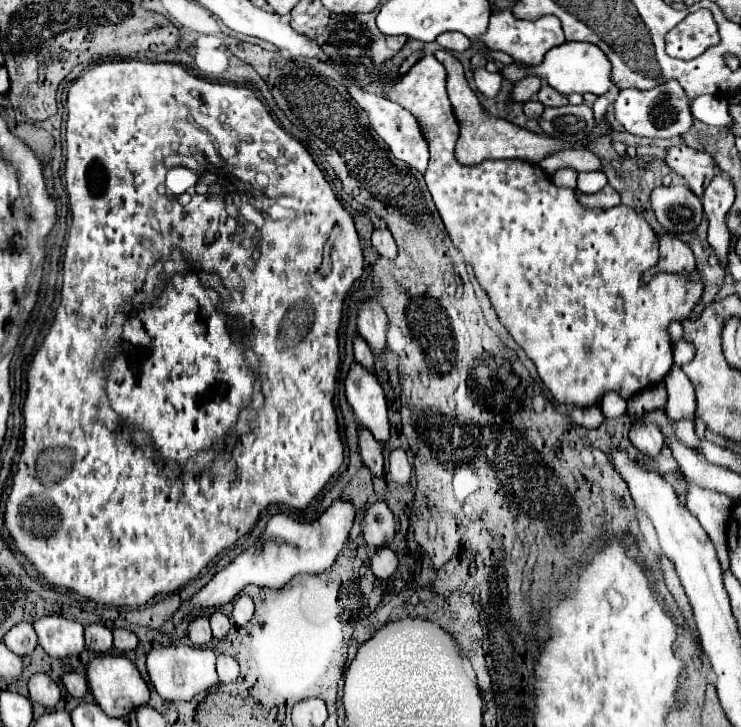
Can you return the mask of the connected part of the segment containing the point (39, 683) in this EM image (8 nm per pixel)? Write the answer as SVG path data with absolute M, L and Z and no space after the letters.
M33 674L27 682L29 688L29 700L33 704L41 704L45 708L55 708L61 700L61 688L55 680L51 680L47 674Z

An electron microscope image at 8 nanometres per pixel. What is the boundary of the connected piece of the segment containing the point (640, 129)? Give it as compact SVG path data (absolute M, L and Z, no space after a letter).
M677 80L661 82L653 90L637 90L637 88L621 90L617 100L613 102L613 116L625 128L625 132L633 136L663 138L663 140L683 136L695 122L691 114L691 98L687 98L685 90Z

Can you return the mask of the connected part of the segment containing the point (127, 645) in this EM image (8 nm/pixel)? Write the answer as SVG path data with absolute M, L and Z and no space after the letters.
M115 628L113 630L113 648L119 650L119 652L127 652L127 650L133 650L137 646L137 636L129 630L123 630L123 628Z

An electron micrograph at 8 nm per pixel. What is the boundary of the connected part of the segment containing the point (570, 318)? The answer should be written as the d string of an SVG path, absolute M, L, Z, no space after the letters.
M427 54L419 62L415 62L405 74L401 74L401 76L395 74L391 80L387 80L383 84L383 96L389 98L391 102L401 104L403 108L407 108L417 118L417 122L421 126L421 132L425 134L425 142L429 144L429 152L431 152L429 168L425 172L425 182L427 182L427 188L429 188L429 192L433 196L433 202L435 202L435 206L439 210L439 216L441 216L441 220L445 224L445 230L447 230L451 242L463 254L465 262L473 266L475 278L479 280L483 290L489 294L491 304L493 304L501 324L507 328L507 332L513 336L513 340L525 350L525 354L531 358L531 362L535 364L543 384L551 390L551 394L555 396L555 400L559 404L565 404L565 406L593 406L593 404L597 404L597 400L601 400L601 396L605 392L617 392L619 396L629 400L631 396L639 394L641 390L663 382L663 378L669 374L669 370L673 366L673 344L671 344L671 336L669 336L667 328L675 320L681 322L681 320L689 318L689 314L693 312L693 308L701 300L701 296L703 296L703 276L701 276L701 272L697 268L691 274L659 272L647 286L643 286L639 282L641 274L647 268L655 266L657 260L659 260L659 236L645 222L645 218L641 218L637 212L629 210L623 204L619 204L615 208L607 208L607 210L583 208L577 202L575 192L571 188L555 186L543 168L539 168L539 166L535 166L535 164L531 164L527 160L489 160L489 162L477 164L477 166L461 166L453 156L453 150L455 150L455 144L457 144L457 138L459 138L459 120L457 120L457 116L453 112L453 106L451 106L451 102L447 98L445 82L447 82L447 72L445 72L443 64L433 54Z

